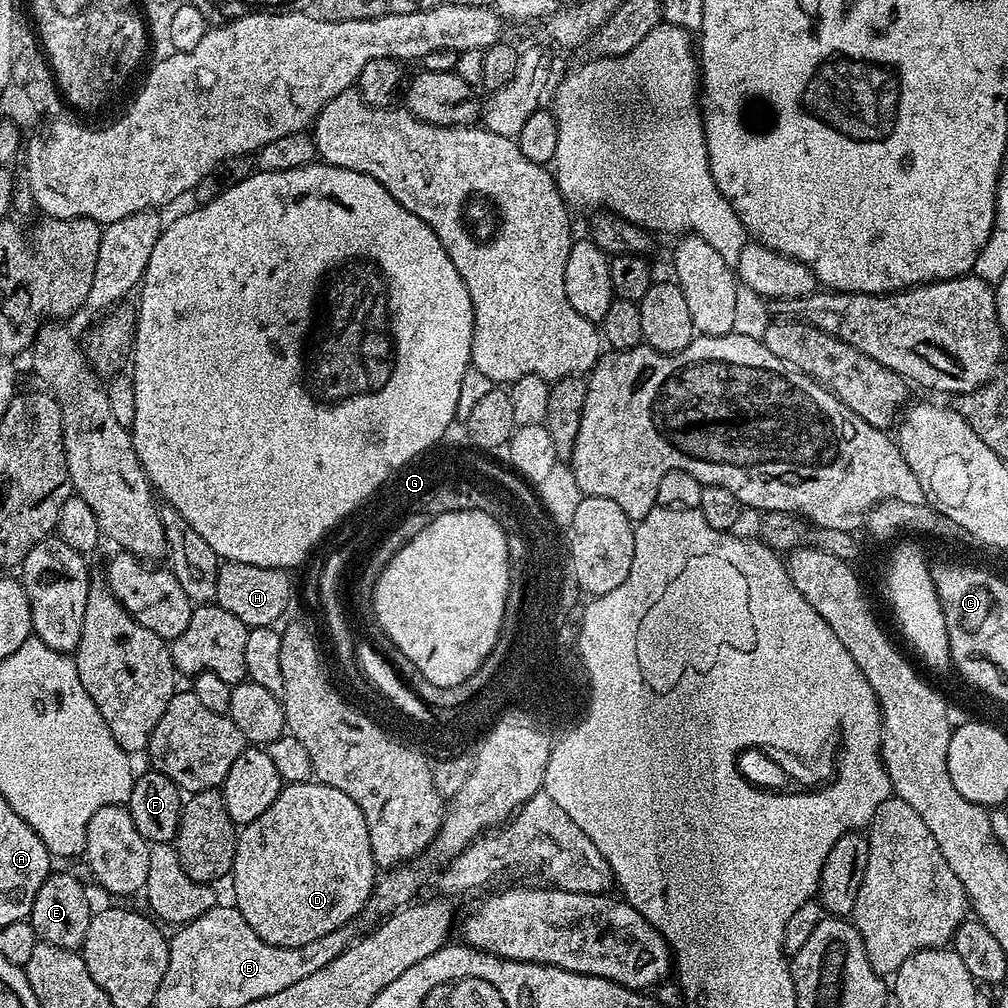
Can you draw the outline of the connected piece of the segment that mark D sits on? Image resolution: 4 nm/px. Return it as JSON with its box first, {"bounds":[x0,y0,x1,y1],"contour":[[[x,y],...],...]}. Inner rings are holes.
{"bounds":[230,782,378,947],"contour":[[[319,782],[284,784],[278,798],[274,798],[274,806],[270,806],[270,810],[265,810],[260,817],[254,818],[254,822],[243,825],[236,837],[236,853],[230,873],[232,892],[236,895],[234,905],[246,918],[254,933],[266,943],[272,943],[276,947],[300,947],[304,943],[313,942],[316,938],[330,934],[331,931],[351,925],[356,920],[355,916],[365,911],[377,879],[378,869],[370,850],[370,834],[366,826],[366,818],[362,818],[362,810],[358,810],[358,806],[354,806],[354,802],[346,798],[346,794],[342,794],[342,790],[334,790],[334,786],[326,786]]]}

